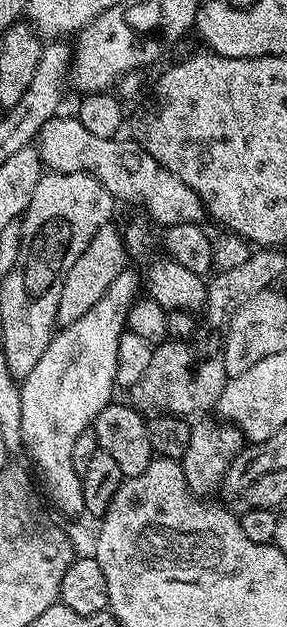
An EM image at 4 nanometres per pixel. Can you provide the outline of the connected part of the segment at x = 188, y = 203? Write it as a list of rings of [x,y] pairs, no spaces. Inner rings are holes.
[[[77,117],[50,119],[44,129],[40,129],[36,146],[42,158],[43,168],[53,173],[88,173],[108,189],[115,200],[126,203],[139,203],[162,229],[181,223],[201,224],[204,219],[204,208],[200,197],[176,177],[176,173],[168,173],[156,157],[152,157],[134,138],[96,137],[88,133]]]

